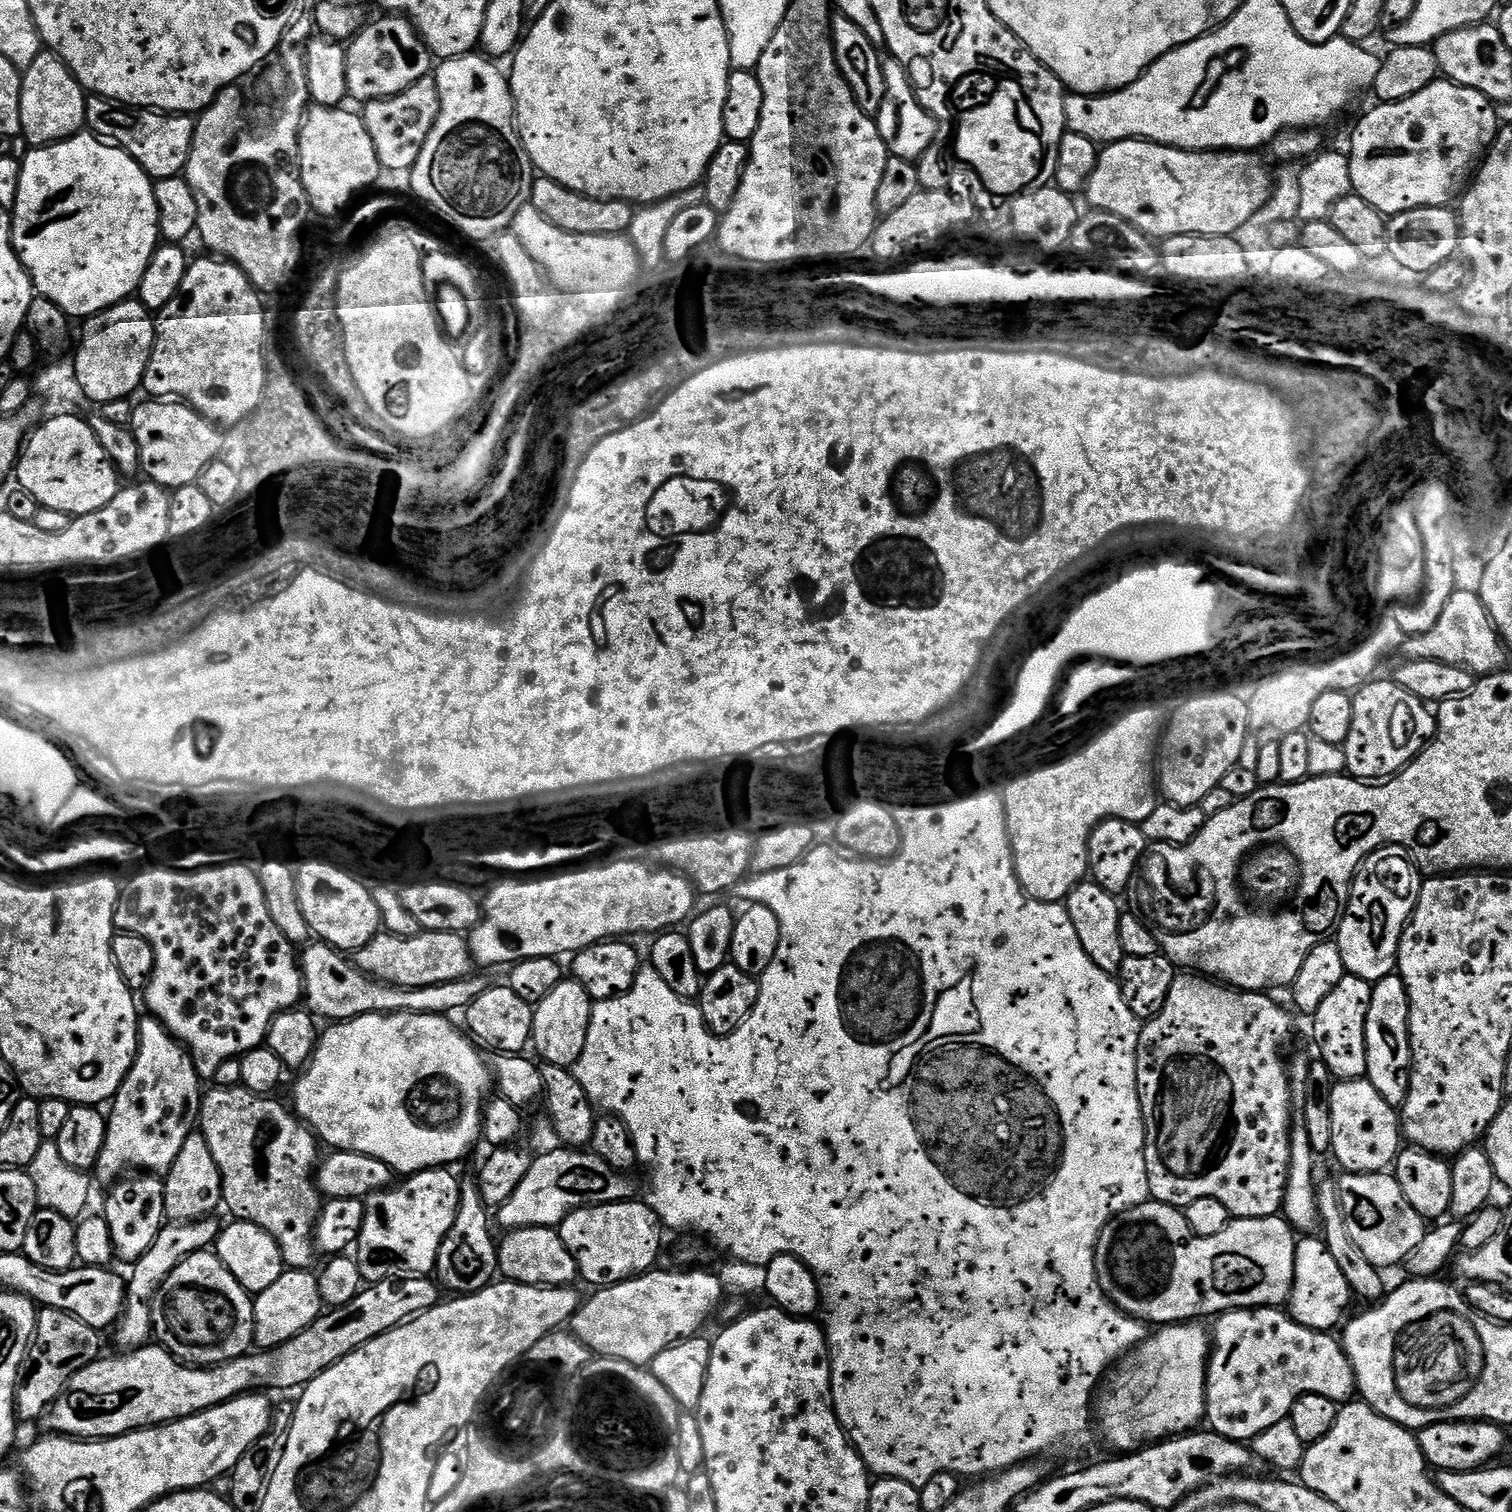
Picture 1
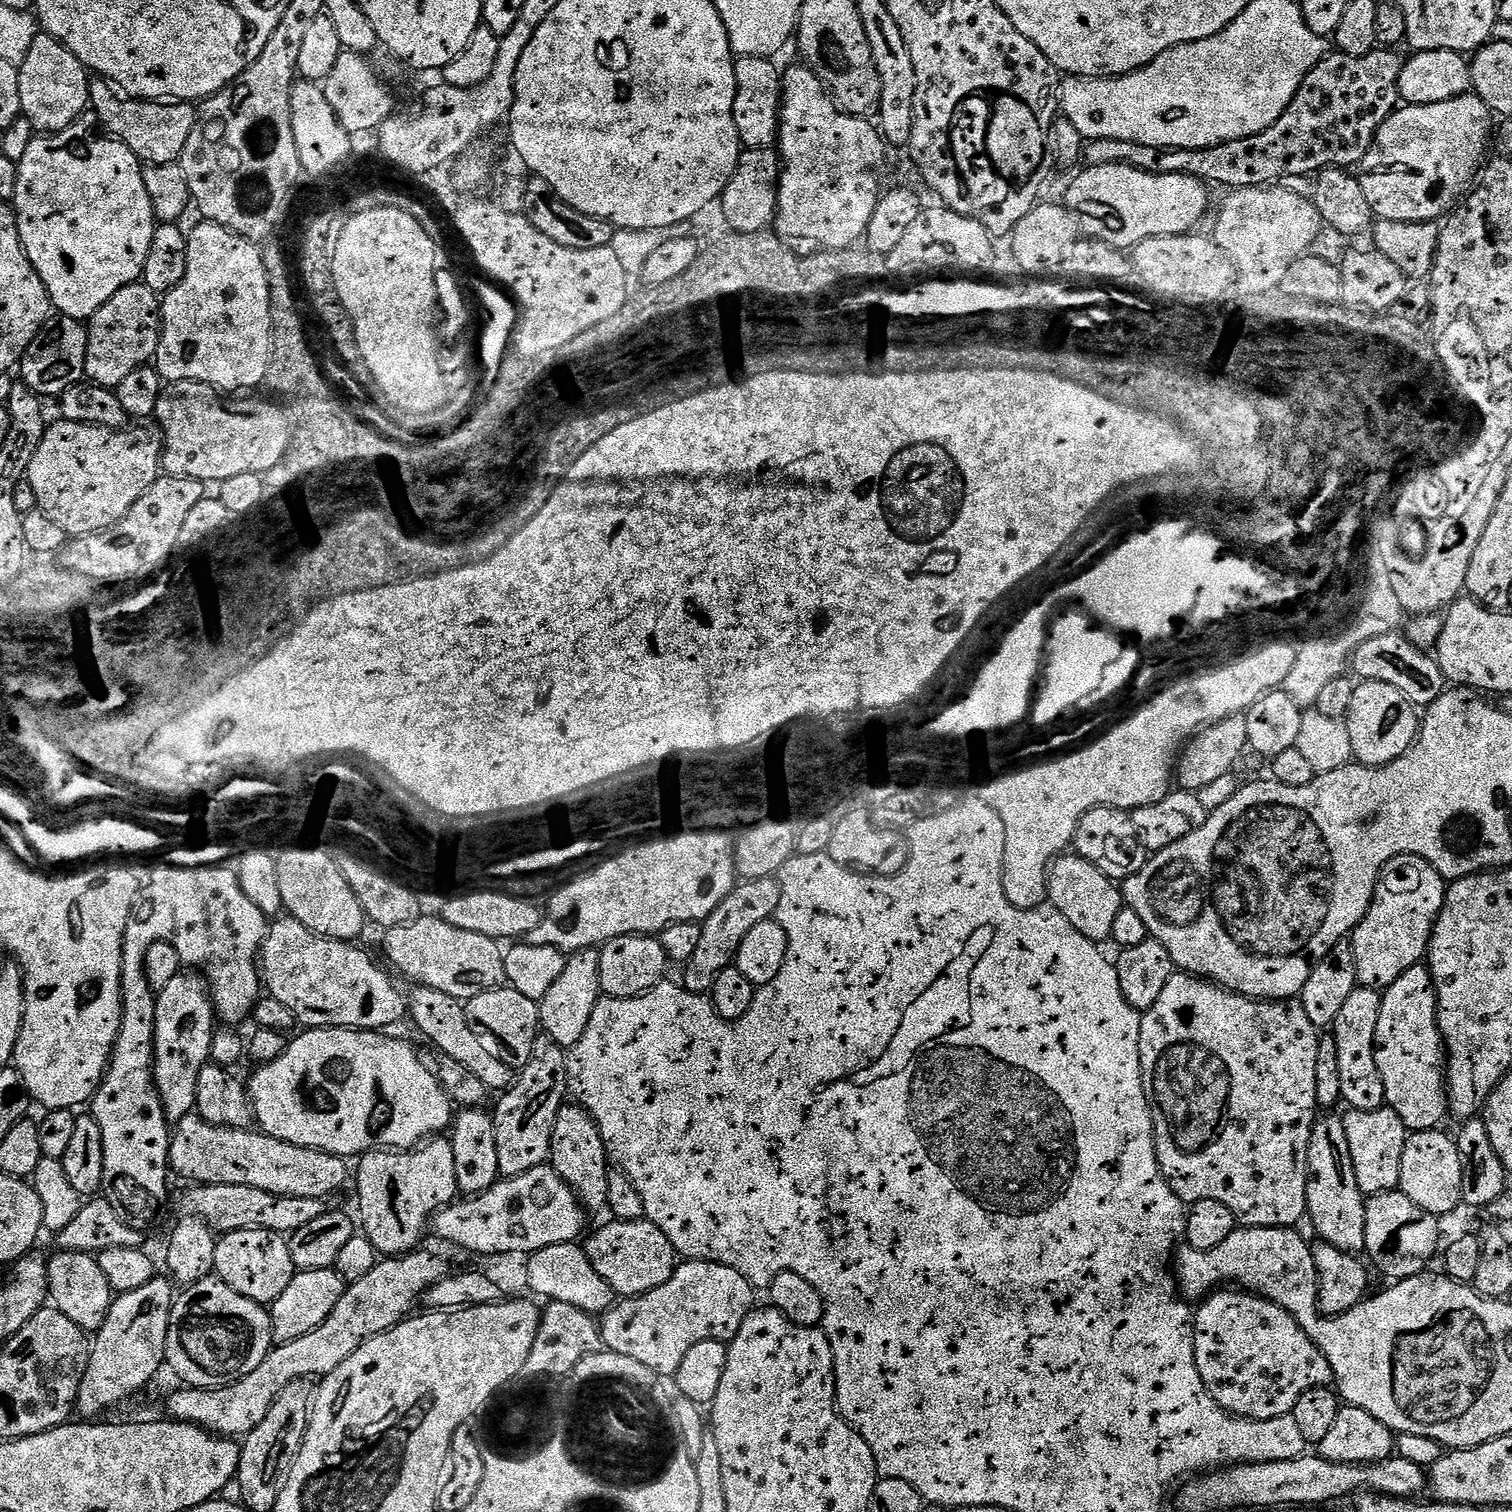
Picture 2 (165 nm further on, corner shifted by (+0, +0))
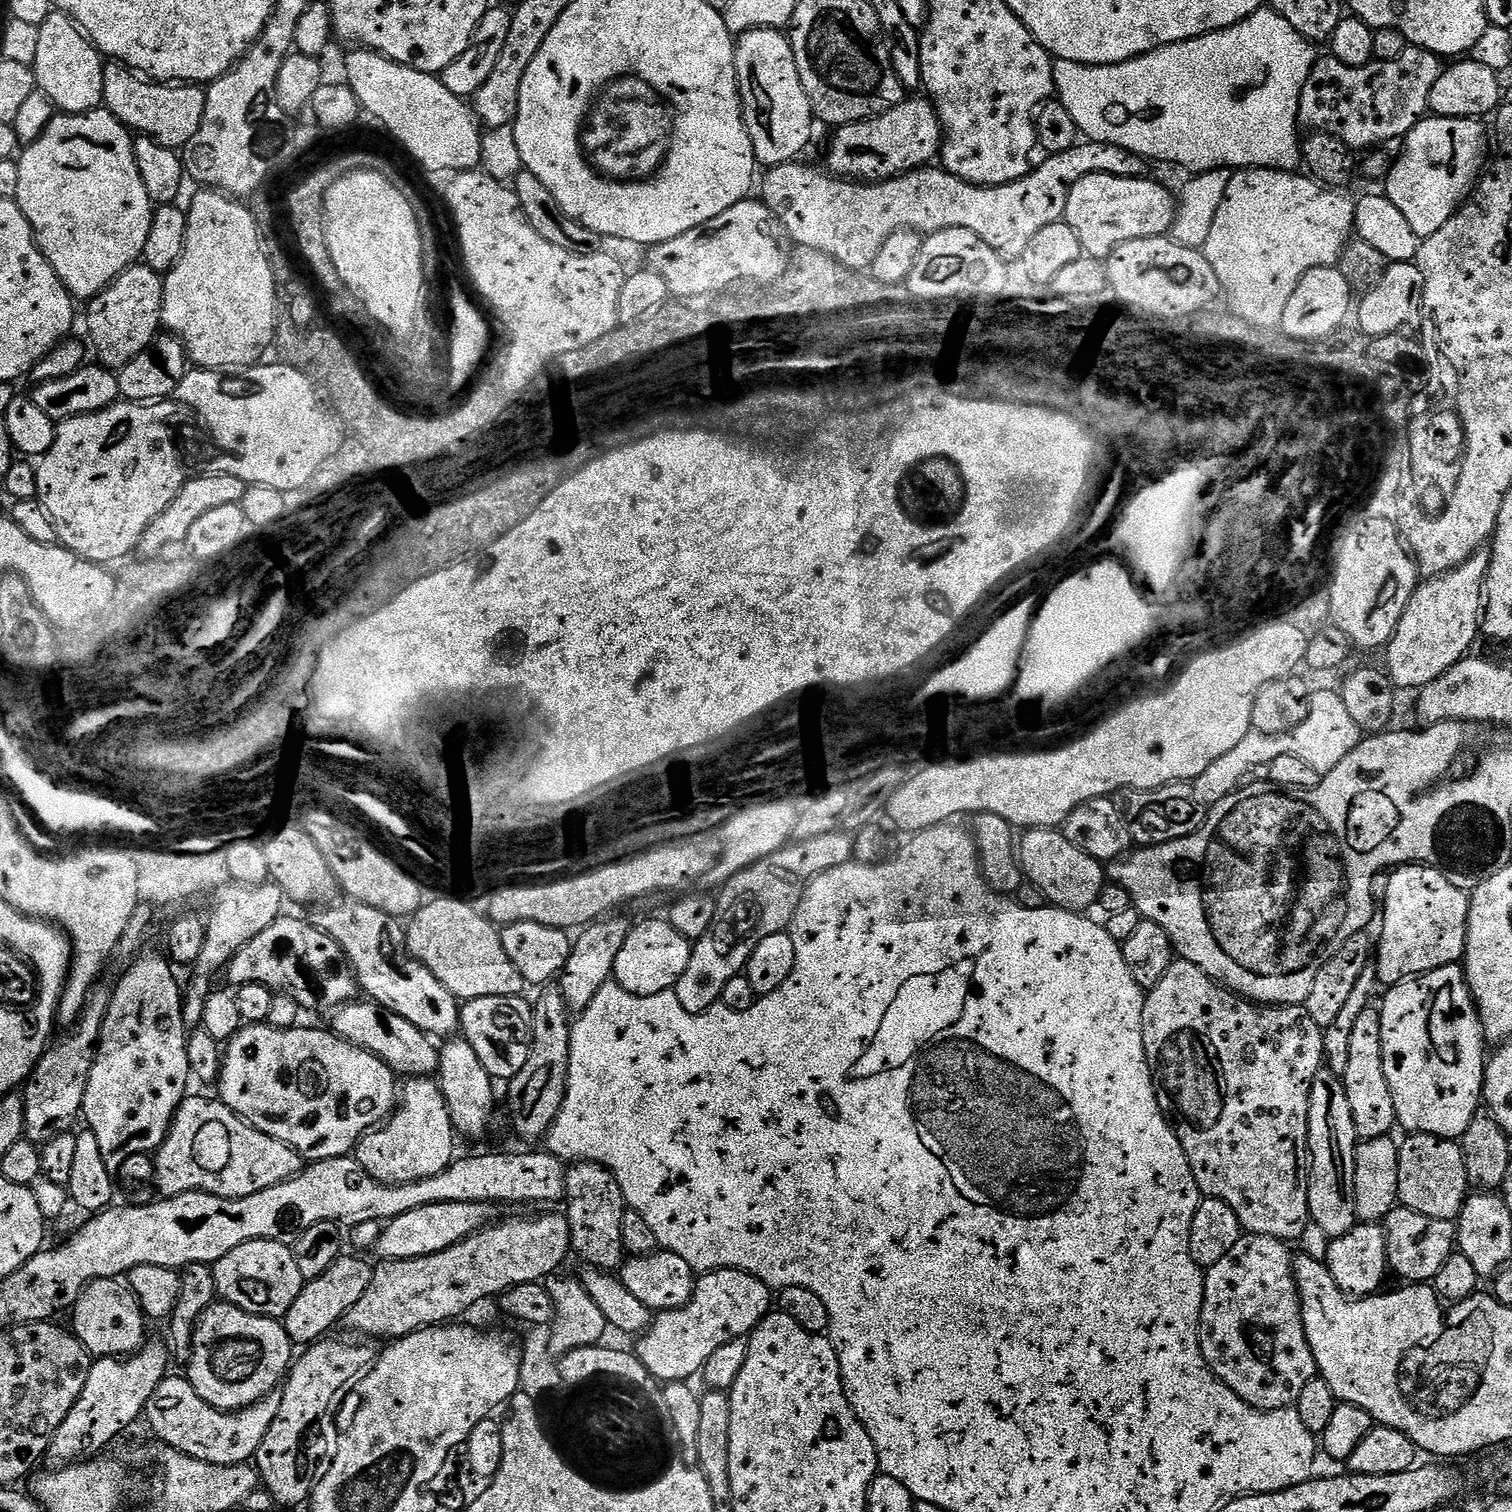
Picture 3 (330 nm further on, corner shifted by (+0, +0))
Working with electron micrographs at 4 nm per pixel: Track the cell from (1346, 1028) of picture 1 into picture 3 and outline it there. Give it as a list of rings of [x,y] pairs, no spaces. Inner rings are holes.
[[[1370,1006],[1362,1010],[1362,1014],[1354,1022],[1354,1030],[1350,1033],[1350,1062],[1342,1077],[1346,1086],[1346,1098],[1350,1098],[1350,1114],[1354,1118],[1356,1135],[1360,1140],[1373,1140],[1389,1135],[1397,1127],[1394,1098],[1390,1094],[1390,1082],[1386,1082],[1386,1070],[1382,1062],[1382,1018],[1379,1007]]]

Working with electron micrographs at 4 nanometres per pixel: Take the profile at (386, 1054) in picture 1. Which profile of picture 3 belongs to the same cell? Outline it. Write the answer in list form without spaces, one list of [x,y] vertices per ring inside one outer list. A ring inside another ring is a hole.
[[[267,1023],[241,1027],[236,1037],[227,1041],[226,1047],[222,1052],[222,1063],[218,1077],[218,1085],[220,1084],[219,1099],[224,1101],[224,1105],[234,1115],[239,1116],[241,1120],[248,1124],[253,1124],[258,1130],[262,1130],[262,1134],[270,1134],[270,1138],[278,1138],[278,1142],[286,1142],[286,1146],[290,1146],[300,1156],[303,1156],[305,1161],[315,1162],[317,1160],[329,1160],[330,1158],[347,1156],[359,1144],[362,1136],[368,1135],[369,1132],[373,1131],[377,1126],[383,1125],[391,1117],[394,1105],[398,1100],[397,1077],[394,1075],[392,1068],[386,1066],[386,1062],[382,1062],[374,1054],[370,1054],[366,1050],[346,1042],[343,1038],[337,1036],[335,1032],[331,1030],[323,1032],[320,1028],[302,1027],[274,1029]]]

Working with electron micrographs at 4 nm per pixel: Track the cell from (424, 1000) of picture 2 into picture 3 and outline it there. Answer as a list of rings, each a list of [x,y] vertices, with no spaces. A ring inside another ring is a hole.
[[[355,902],[333,903],[324,906],[314,917],[314,923],[344,951],[344,957],[356,974],[356,982],[361,993],[364,992],[369,1001],[381,1004],[386,1010],[398,1014],[398,1018],[406,1018],[406,1022],[414,1022],[418,1030],[433,1038],[452,1038],[460,1032],[460,1006],[457,1000],[422,962],[418,962],[409,954],[404,943],[406,928],[397,917],[386,914],[382,910],[374,910],[374,906]]]

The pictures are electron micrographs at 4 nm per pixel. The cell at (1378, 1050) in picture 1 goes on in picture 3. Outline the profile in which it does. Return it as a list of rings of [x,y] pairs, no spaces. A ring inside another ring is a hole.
[[[1460,964],[1442,966],[1438,970],[1430,970],[1421,976],[1412,976],[1408,980],[1393,984],[1385,992],[1388,993],[1385,994],[1384,1001],[1379,1001],[1378,1004],[1382,1018],[1382,1062],[1386,1070],[1386,1082],[1390,1082],[1390,1094],[1394,1098],[1396,1123],[1401,1129],[1404,1127],[1405,1133],[1408,1134],[1421,1132],[1422,1134],[1437,1136],[1443,1140],[1459,1141],[1460,1137],[1466,1134],[1466,1126],[1470,1126],[1470,1122],[1474,1122],[1476,1113],[1481,1111],[1484,1094],[1484,1066],[1486,1063],[1486,1051],[1484,1052],[1486,1041],[1482,1022],[1476,1004],[1472,1001],[1472,995],[1464,977],[1464,969]]]

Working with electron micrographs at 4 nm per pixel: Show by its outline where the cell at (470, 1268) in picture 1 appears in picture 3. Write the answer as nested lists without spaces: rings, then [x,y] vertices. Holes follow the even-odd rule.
[[[448,1038],[440,1048],[440,1066],[438,1083],[446,1098],[452,1130],[457,1137],[468,1140],[480,1140],[492,1124],[492,1111],[496,1108],[496,1088],[494,1077],[482,1066],[474,1046],[463,1038]]]

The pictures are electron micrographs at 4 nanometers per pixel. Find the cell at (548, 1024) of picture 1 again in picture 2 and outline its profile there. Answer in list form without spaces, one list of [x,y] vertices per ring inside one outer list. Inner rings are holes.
[[[595,948],[571,953],[566,962],[566,970],[562,970],[562,975],[554,981],[554,986],[550,986],[546,998],[538,1002],[543,1035],[558,1042],[558,1046],[562,1046],[565,1050],[571,1050],[580,1041],[582,1034],[586,1034],[590,1014],[594,1014],[594,1006],[602,998],[598,974],[599,961],[600,953]]]

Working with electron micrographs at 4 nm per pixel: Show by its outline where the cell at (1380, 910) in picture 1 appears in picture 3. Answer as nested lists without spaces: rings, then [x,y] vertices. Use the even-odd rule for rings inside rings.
[[[1423,862],[1399,865],[1388,878],[1384,896],[1382,892],[1384,921],[1374,948],[1377,981],[1391,986],[1442,966],[1460,964],[1468,937],[1469,893]]]

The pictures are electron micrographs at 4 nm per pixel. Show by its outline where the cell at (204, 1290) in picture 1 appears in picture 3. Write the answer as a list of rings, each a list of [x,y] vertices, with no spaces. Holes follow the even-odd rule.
[[[213,1302],[198,1318],[191,1349],[186,1379],[203,1400],[222,1412],[239,1412],[268,1396],[281,1385],[294,1363],[292,1339],[279,1319],[250,1314],[223,1302]]]

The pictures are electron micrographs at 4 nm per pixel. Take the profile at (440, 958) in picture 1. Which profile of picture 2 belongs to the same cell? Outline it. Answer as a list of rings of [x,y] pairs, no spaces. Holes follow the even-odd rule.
[[[421,915],[420,919],[394,926],[383,933],[384,956],[405,976],[413,980],[413,985],[430,990],[442,990],[442,994],[450,994],[458,1001],[467,1002],[483,992],[496,992],[505,987],[504,952],[495,940],[482,934],[470,934],[470,930],[458,930],[458,926],[450,926],[439,915]]]

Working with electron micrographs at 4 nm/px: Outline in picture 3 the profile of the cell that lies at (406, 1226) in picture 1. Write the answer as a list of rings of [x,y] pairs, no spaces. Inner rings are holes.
[[[412,1078],[403,1085],[398,1096],[398,1107],[383,1126],[360,1138],[354,1158],[383,1184],[406,1184],[442,1174],[454,1159],[458,1137],[452,1130],[446,1098],[439,1083],[432,1078]]]

